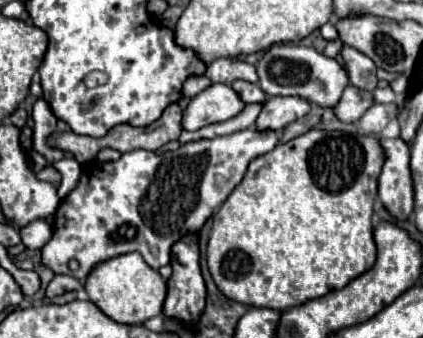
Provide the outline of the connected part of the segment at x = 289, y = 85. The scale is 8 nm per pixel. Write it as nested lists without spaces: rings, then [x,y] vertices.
[[[289,43],[271,45],[261,55],[255,69],[259,77],[259,87],[267,95],[303,95],[305,99],[311,99],[311,103],[321,107],[335,107],[339,95],[343,93],[343,87],[347,87],[349,83],[345,67],[341,67],[335,59],[317,53],[313,47],[303,45],[289,45]]]

